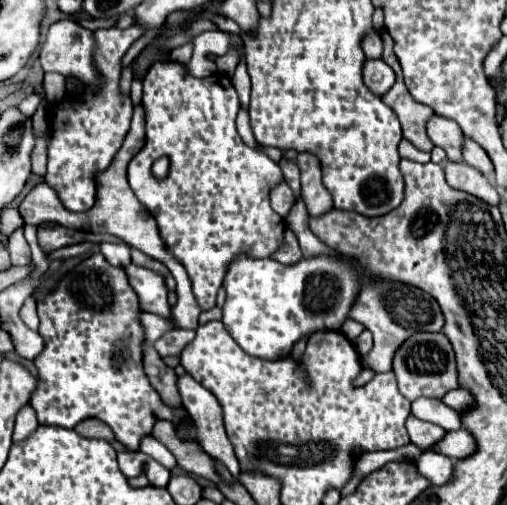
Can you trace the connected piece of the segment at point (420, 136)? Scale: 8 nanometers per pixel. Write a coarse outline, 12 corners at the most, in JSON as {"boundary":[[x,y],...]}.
{"boundary":[[381,32],[383,60],[395,70],[395,86],[381,100],[397,114],[403,138],[431,152],[427,120],[435,114],[405,86],[389,32]]}

